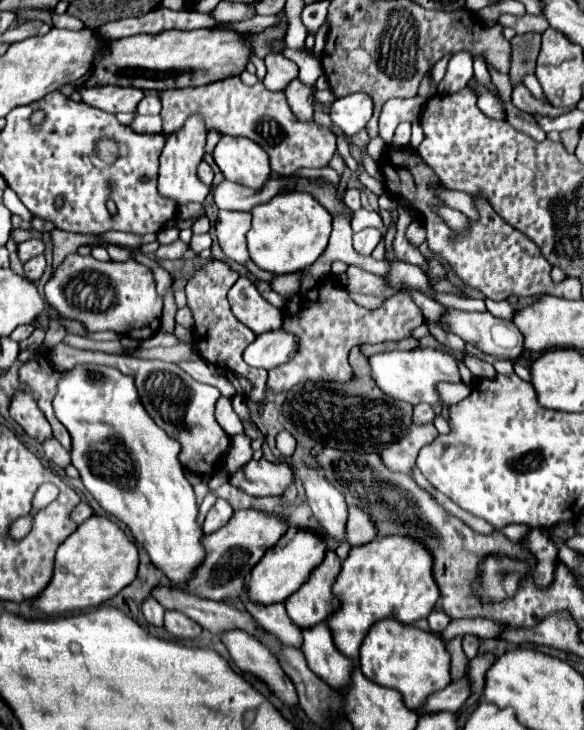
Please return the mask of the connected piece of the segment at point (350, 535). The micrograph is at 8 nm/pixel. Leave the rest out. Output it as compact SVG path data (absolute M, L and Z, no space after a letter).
M348 506L348 522L346 522L346 542L352 546L372 542L378 536L378 528L374 520L360 508Z

